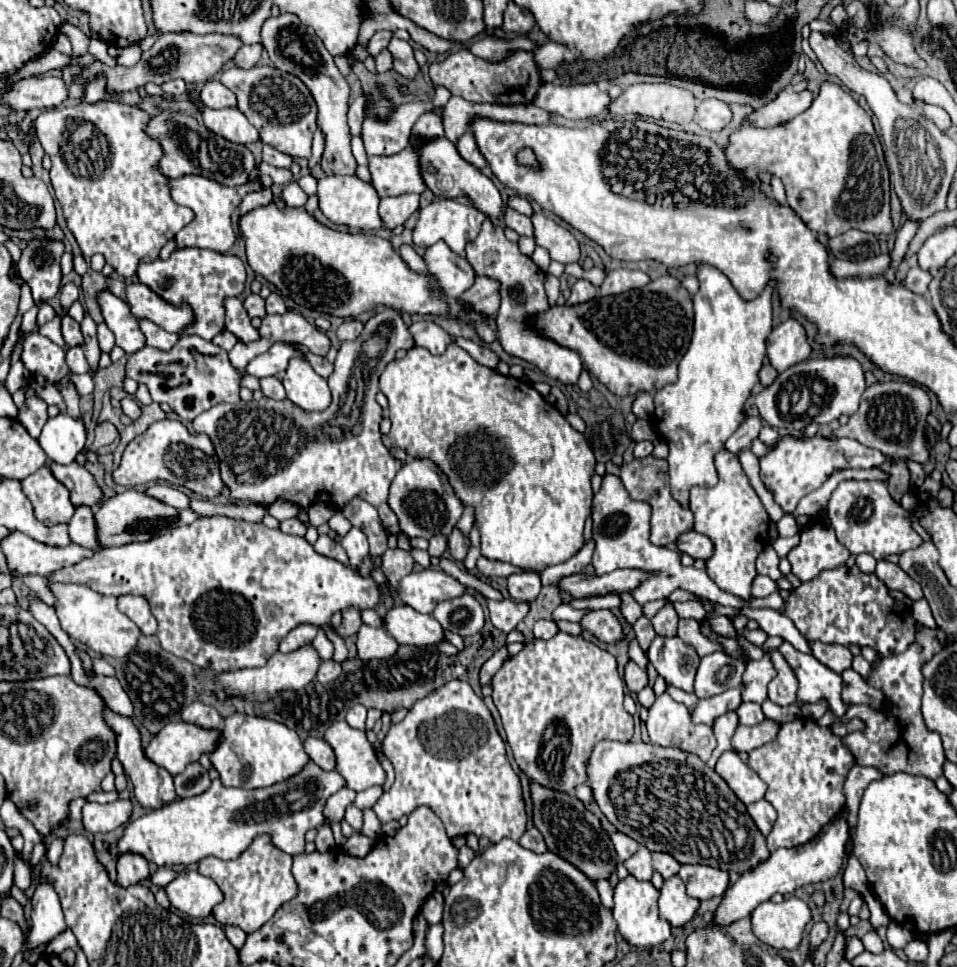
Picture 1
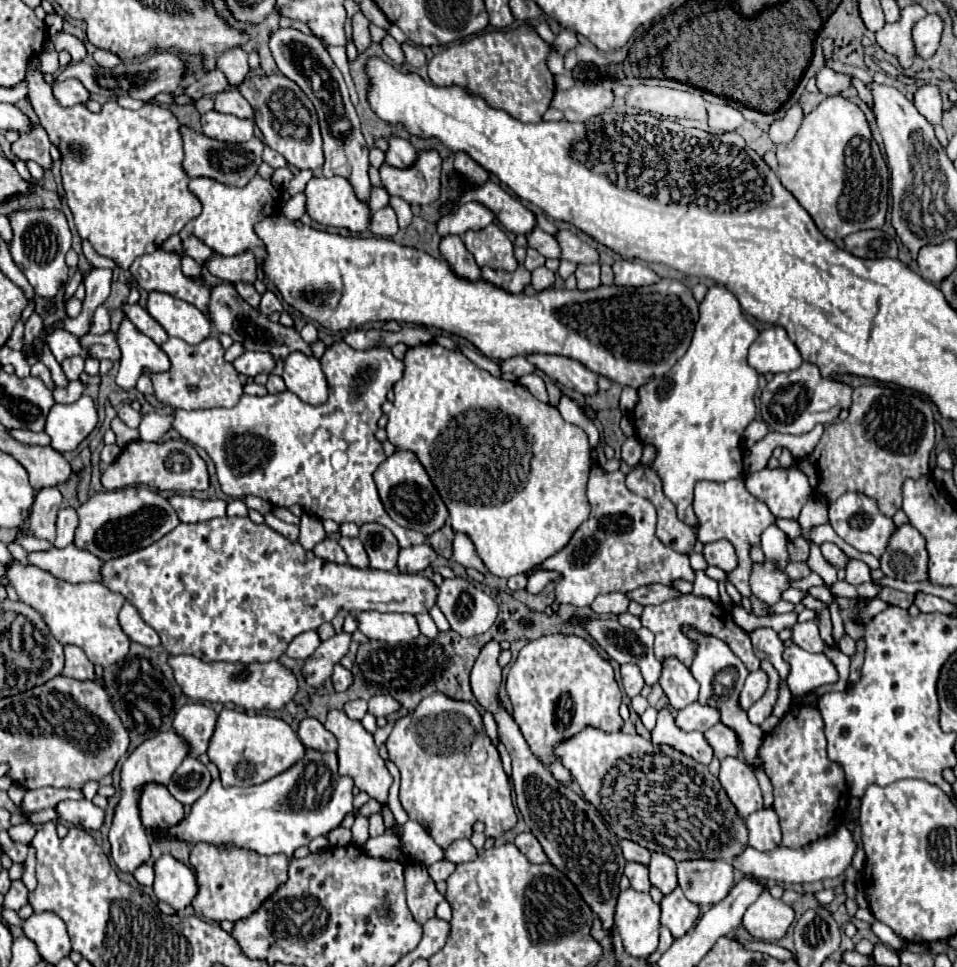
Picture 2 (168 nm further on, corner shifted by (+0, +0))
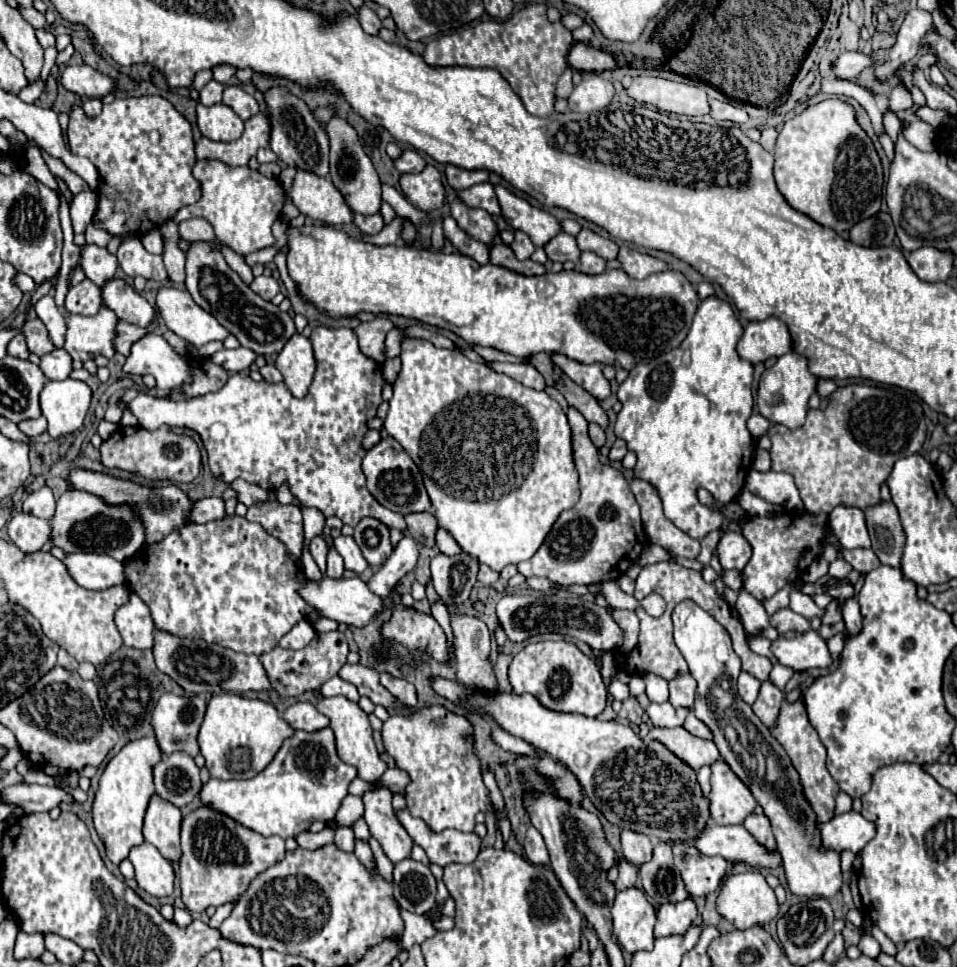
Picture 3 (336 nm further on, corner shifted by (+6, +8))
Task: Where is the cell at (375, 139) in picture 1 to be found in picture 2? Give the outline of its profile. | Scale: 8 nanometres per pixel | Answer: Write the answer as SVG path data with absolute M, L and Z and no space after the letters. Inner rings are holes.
M389 138L389 152L387 152L387 160L389 166L393 168L411 168L417 162L417 152L415 148L403 140L403 138Z

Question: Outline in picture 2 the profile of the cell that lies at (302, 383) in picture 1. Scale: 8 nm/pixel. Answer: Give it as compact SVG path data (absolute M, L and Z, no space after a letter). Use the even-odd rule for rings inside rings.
M293 352L285 358L283 380L287 390L307 404L323 404L327 400L327 380L315 356Z

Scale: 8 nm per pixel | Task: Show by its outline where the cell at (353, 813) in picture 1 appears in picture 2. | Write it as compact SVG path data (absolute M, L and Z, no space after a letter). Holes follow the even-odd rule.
M357 816L357 818L355 818L355 824L353 824L353 828L351 828L351 834L353 834L351 842L353 842L355 846L359 846L359 848L365 846L365 842L369 840L369 832L367 832L367 828L369 828L367 818Z

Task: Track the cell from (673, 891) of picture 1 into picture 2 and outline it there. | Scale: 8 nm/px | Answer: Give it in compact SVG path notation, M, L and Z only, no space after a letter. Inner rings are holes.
M677 888L671 896L665 896L661 902L661 924L667 926L673 938L683 938L697 922L699 906L689 902L683 896L683 890Z

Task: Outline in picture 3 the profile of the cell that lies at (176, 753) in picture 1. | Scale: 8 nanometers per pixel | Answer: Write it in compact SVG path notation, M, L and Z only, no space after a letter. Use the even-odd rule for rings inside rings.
M145 736L141 740L133 740L125 744L119 754L115 754L109 764L105 766L101 780L99 780L99 790L93 802L93 822L99 838L103 840L107 848L107 858L113 864L119 864L125 860L137 844L143 844L143 814L149 804L151 794L155 792L153 788L153 766L161 760L161 748L157 748L157 738L155 736Z

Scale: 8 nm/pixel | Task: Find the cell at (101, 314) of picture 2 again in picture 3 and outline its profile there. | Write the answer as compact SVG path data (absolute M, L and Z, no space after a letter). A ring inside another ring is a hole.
M83 280L81 284L73 286L65 298L65 308L71 314L93 316L101 310L101 288L97 288L91 280Z

